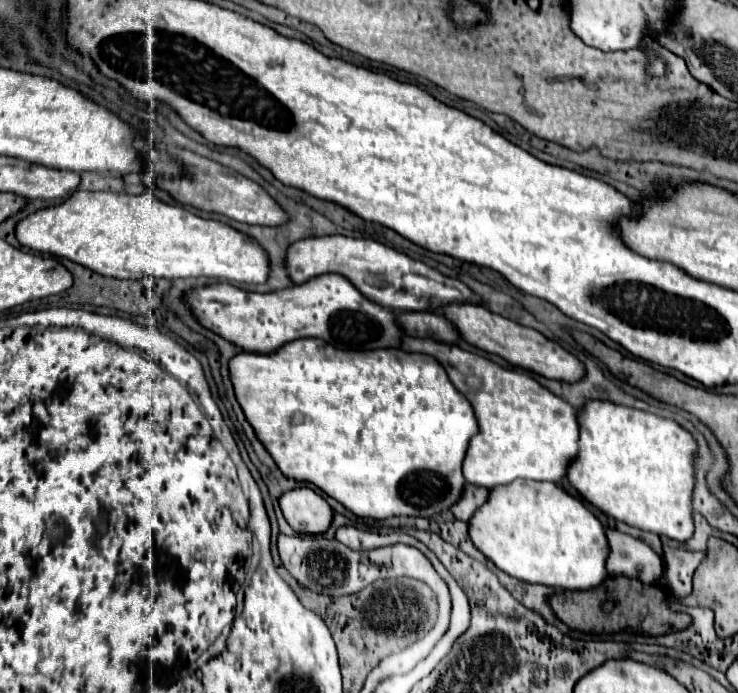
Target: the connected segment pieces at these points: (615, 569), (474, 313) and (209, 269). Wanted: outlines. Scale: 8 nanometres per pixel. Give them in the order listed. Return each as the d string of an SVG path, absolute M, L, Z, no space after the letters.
M606 530L610 542L608 572L612 576L636 578L642 584L658 584L664 576L664 560L646 542L622 534L618 530Z
M470 304L464 308L452 308L452 312L446 312L444 316L456 324L456 328L460 330L460 334L466 342L470 342L490 354L498 354L514 366L520 366L524 370L538 372L544 378L552 378L552 380L560 380L560 382L568 382L568 384L574 384L586 376L584 364L574 354L564 350L558 342L548 340L534 328L526 328L512 320L506 320L506 318L490 312L488 308L476 308L474 304Z
M74 192L66 202L54 208L40 210L36 214L26 216L16 226L16 238L22 246L28 246L36 252L68 258L90 268L96 274L108 278L128 278L142 280L142 276L150 278L212 278L212 280L228 280L238 284L266 284L270 276L270 258L260 248L256 240L250 236L230 228L228 224L200 218L182 206L170 206L152 194L114 194L114 192Z

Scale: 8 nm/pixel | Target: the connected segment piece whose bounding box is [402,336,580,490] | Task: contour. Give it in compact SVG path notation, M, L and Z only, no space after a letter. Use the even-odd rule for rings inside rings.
M404 336L402 348L410 352L424 352L436 356L444 364L452 384L470 400L480 426L478 436L464 458L464 478L470 484L484 486L488 490L514 482L516 478L560 482L568 474L568 466L578 458L580 424L578 410L566 400L552 394L538 384L530 374L520 370L508 370L496 362L458 348L456 344L440 344L428 338ZM474 374L482 380L482 388L470 390L464 378Z

